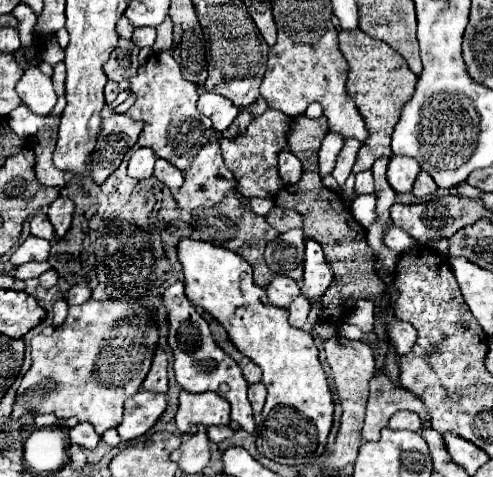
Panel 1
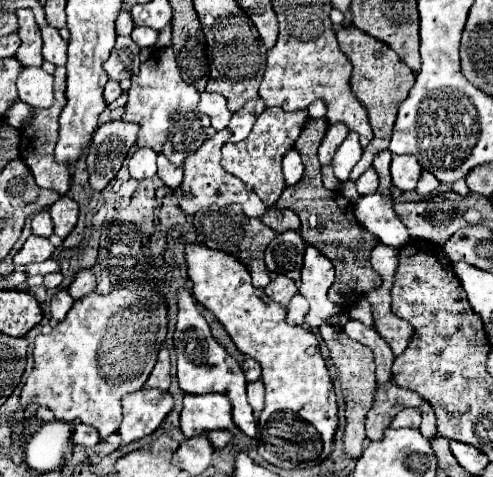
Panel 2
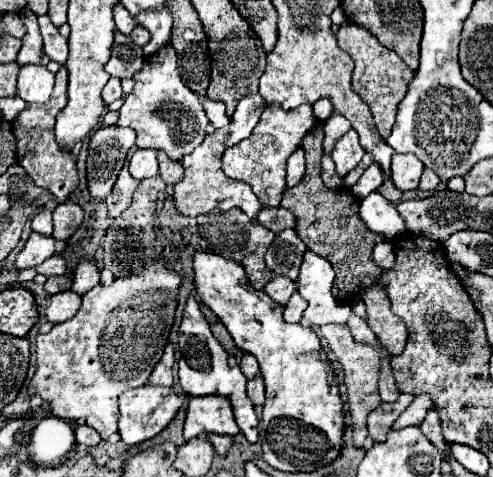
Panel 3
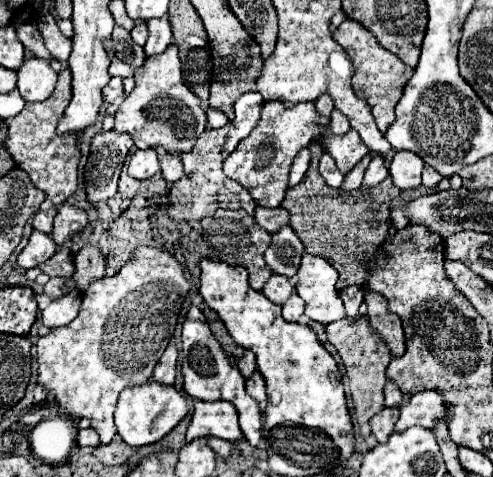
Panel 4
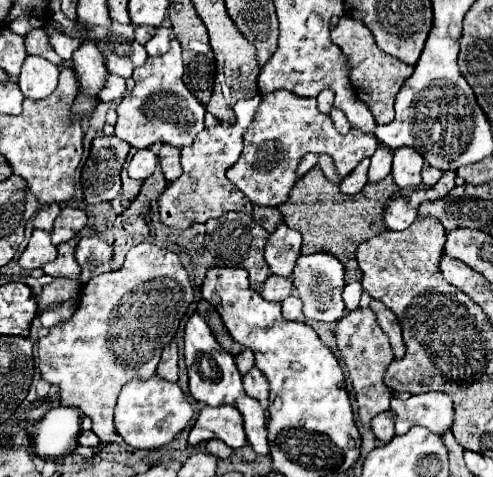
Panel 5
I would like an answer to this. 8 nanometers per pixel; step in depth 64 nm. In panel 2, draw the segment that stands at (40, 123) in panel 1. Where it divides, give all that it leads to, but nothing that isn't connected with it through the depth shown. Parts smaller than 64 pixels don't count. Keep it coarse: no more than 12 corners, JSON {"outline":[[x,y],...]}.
{"outline":[[16,100],[6,120],[14,128],[22,128],[32,118],[30,106]]}

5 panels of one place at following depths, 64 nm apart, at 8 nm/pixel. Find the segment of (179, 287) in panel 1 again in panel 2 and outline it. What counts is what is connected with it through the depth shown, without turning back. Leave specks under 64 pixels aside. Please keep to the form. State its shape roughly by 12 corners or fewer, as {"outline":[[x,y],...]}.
{"outline":[[188,288],[178,294],[178,384],[230,398],[236,426],[258,436],[240,364],[212,338]]}

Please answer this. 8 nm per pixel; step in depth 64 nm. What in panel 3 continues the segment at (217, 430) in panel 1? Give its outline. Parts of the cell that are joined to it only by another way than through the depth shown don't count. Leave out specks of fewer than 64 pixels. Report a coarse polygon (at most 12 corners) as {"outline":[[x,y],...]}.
{"outline":[[208,434],[208,442],[218,454],[226,454],[232,438]]}

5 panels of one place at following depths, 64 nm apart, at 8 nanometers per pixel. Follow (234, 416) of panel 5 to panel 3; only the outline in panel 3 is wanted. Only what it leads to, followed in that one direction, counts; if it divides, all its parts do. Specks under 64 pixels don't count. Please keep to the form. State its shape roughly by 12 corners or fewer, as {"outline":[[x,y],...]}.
{"outline":[[222,396],[190,398],[184,438],[240,432]]}

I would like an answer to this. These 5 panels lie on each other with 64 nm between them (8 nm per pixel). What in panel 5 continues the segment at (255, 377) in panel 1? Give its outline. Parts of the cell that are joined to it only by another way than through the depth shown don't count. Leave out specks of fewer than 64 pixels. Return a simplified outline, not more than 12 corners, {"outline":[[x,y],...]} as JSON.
{"outline":[[248,348],[236,356],[242,374],[254,366],[254,352]]}

